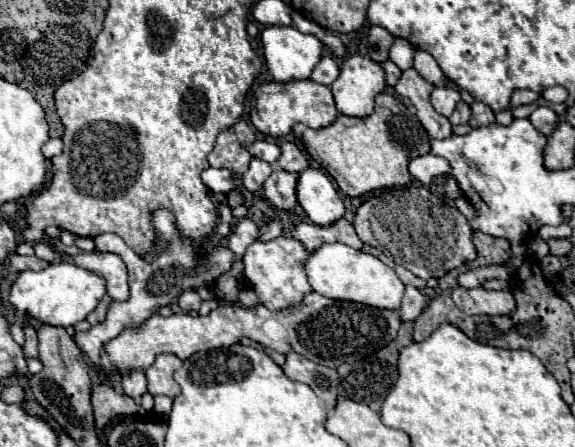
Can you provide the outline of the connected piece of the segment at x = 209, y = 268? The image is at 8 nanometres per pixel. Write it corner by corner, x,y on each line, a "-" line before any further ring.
156,210
152,214
152,224
154,228
158,230
160,234
160,240
166,242
166,248
160,256
156,256
154,260
144,260
140,258
138,254
134,254
124,242
120,242
120,238
116,234
100,234
94,238
94,244
96,244
96,250
98,252
112,252
112,254
118,254
124,264
128,266
128,282
130,282
130,298
126,302
112,302
112,306
108,308
108,314
106,314
106,320
102,324
96,324
92,326
88,332
76,332
74,334
74,342
78,344
78,348
84,352
84,356
88,356
90,364
94,366
96,370
96,376
104,382
104,384
110,384
112,388
116,388
122,380
122,372
104,372
102,370
102,364
100,364
100,358
102,358
102,348
106,342
110,342
112,338
116,338
118,334
122,334
122,330
126,328
136,328
140,326
142,322
146,322
150,316
158,314
162,306
170,304
172,298
176,298
178,294
182,294
184,290
194,290
198,286
208,286
210,282
216,282
218,276
222,272
226,272
232,262
234,262
234,254
228,250
228,248
216,248
216,236
210,236
210,244
212,244
212,250
208,254
208,258
200,260
194,256
194,250
190,248
188,240
184,240
174,224
174,216
172,212
168,210

